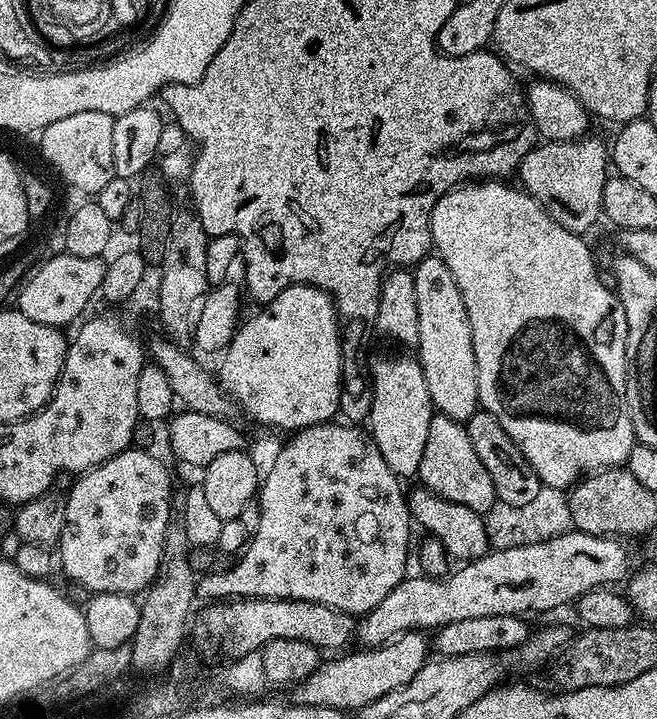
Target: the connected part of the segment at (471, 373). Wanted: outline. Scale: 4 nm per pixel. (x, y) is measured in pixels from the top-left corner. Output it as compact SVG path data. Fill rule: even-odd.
M435 254L425 256L415 265L412 277L418 298L418 359L432 407L439 415L467 422L480 408L480 399L474 338L470 338L470 318L466 314L466 302L462 302L462 290L458 290L450 266Z

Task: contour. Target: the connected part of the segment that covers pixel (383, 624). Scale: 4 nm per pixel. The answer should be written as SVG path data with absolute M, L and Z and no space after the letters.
M573 530L567 532L566 534L562 534L558 538L550 538L546 542L534 542L533 544L527 544L526 546L514 546L513 548L498 548L495 550L489 550L487 554L485 554L482 558L478 558L477 560L469 560L467 562L461 563L459 565L460 568L457 570L456 573L445 575L443 578L433 578L425 574L417 574L418 576L409 575L405 578L398 586L394 586L394 590L390 590L390 594L386 594L386 598L382 598L382 602L378 602L378 606L374 606L374 610L370 610L369 612L365 612L362 619L359 621L358 624L358 640L361 640L361 645L367 646L369 648L376 648L380 644L386 644L390 640L395 640L398 634L403 634L405 632L419 632L421 630L429 630L428 628L432 628L431 630L439 630L444 628L450 622L462 622L462 618L490 618L490 614L510 614L511 616L524 616L525 614L529 614L528 612L548 612L551 608L560 608L563 604L571 605L580 596L586 594L588 591L594 591L596 589L603 589L605 586L616 586L616 583L619 582L620 579L623 581L625 577L629 575L630 569L628 570L628 548L623 539L617 538L615 536L595 536L594 534L584 533L577 530Z

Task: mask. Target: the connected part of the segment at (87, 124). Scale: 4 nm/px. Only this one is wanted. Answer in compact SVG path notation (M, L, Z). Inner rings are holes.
M82 110L58 122L50 122L39 133L40 152L44 160L69 184L80 192L95 194L116 175L114 170L114 122L116 117L102 110Z

